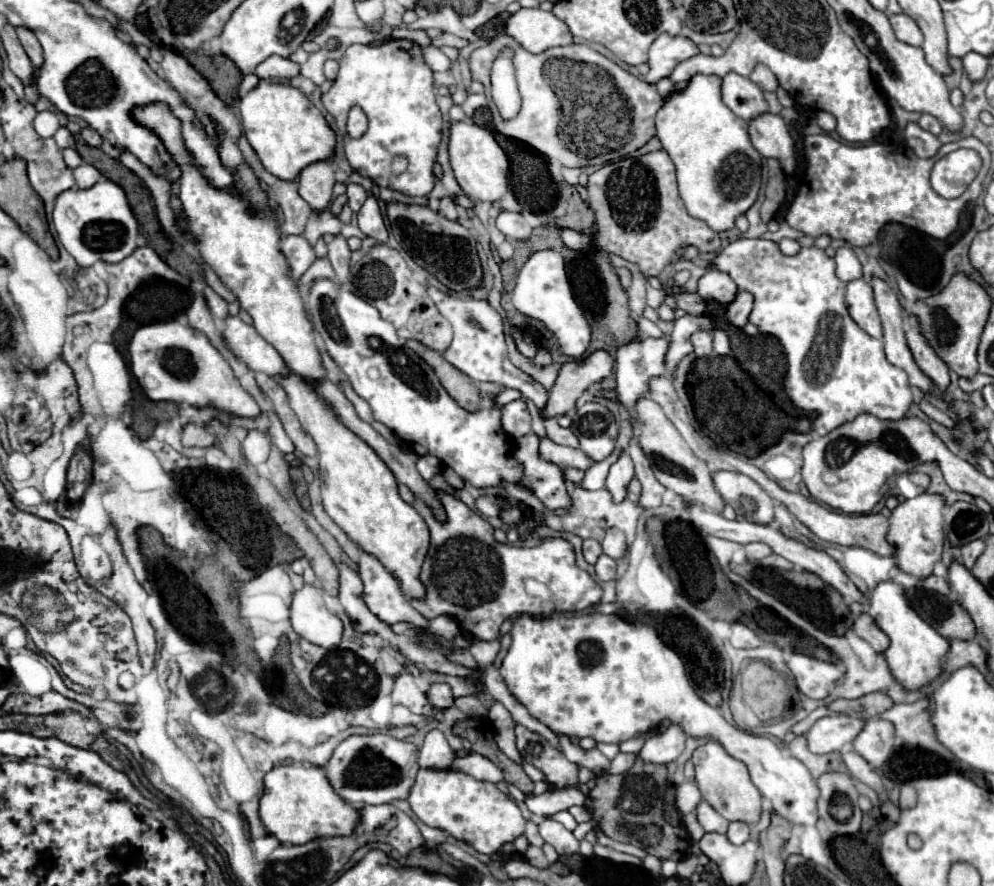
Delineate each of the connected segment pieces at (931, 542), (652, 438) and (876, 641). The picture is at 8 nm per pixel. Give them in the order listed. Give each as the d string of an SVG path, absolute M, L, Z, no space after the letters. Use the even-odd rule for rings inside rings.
M920 493L914 499L906 499L898 503L898 507L890 515L890 529L886 539L894 547L894 559L902 571L918 579L930 577L936 563L942 559L942 545L944 545L942 507L944 507L942 497Z
M640 397L636 403L636 437L638 437L640 449L644 451L644 455L648 457L648 461L652 465L656 479L664 487L672 489L674 493L678 493L682 497L688 497L688 499L694 499L694 501L706 505L714 513L722 513L724 499L716 493L716 489L712 485L712 471L708 469L708 465L702 459L698 459L694 455L694 451L682 439L682 435L678 433L674 423L664 415L660 405L656 405L648 397Z
M862 613L856 617L856 621L852 623L852 631L864 641L868 641L878 653L882 653L888 647L888 637L878 629L878 625L872 621L868 613Z

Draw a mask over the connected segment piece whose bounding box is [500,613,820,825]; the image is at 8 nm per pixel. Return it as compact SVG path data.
M524 613L514 619L510 637L512 645L502 661L500 675L506 681L510 693L528 709L528 713L546 723L558 735L576 739L592 737L596 743L622 743L656 731L656 727L664 719L668 719L672 725L678 725L688 737L714 739L726 749L730 757L740 759L750 769L752 783L764 797L772 801L772 807L780 817L796 825L816 825L820 789L810 771L786 749L780 749L772 739L738 729L722 717L718 707L712 707L704 699L700 699L690 685L680 655L660 639L652 623L602 613L570 617L534 617Z

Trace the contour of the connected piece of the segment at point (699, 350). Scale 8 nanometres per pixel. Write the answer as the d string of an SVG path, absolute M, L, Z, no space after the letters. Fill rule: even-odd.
M696 331L690 341L692 341L694 353L698 357L706 357L706 355L712 353L712 333L708 333L708 331Z

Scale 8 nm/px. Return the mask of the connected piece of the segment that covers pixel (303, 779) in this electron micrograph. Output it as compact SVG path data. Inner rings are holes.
M278 765L264 777L264 795L260 799L260 819L270 835L280 843L302 845L316 837L350 835L358 823L358 811L342 801L328 785L322 767Z

